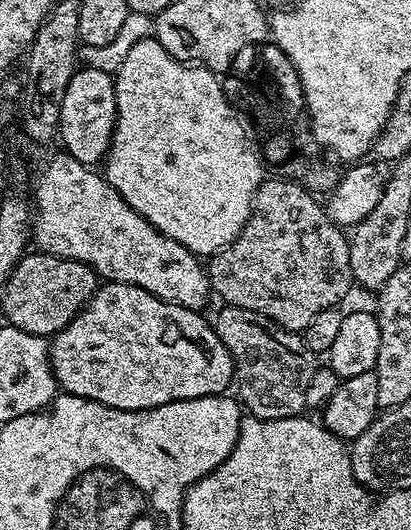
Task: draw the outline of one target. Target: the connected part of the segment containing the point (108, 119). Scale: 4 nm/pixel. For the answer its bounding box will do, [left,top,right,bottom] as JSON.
[57,65,117,167]

